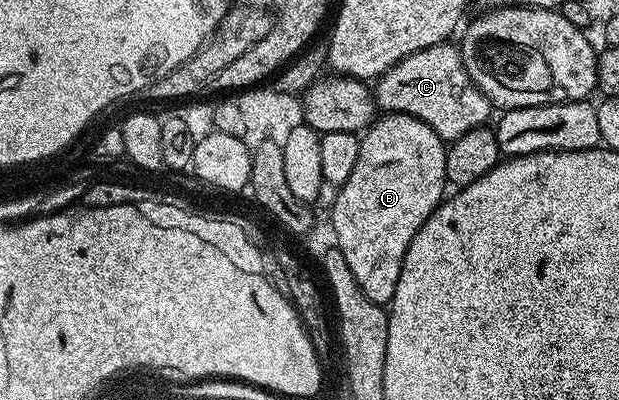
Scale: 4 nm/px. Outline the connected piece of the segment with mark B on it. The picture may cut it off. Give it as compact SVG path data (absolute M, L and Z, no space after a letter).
M387 113L380 116L362 134L357 151L357 163L353 166L349 179L345 179L345 183L338 186L336 193L339 194L336 195L335 202L331 205L331 229L335 232L334 244L341 251L341 255L345 255L345 263L349 263L349 271L353 271L353 279L357 279L357 287L361 287L361 291L365 291L365 295L369 295L369 299L373 299L373 303L384 307L390 306L393 291L397 291L397 278L401 275L401 263L405 259L405 251L409 251L409 243L413 243L413 235L417 235L417 231L421 231L425 219L429 219L429 215L433 215L433 211L439 206L440 201L444 200L445 192L443 193L443 189L448 188L447 176L445 175L446 154L447 145L439 138L437 131L433 131L433 127L429 127L421 119L408 113Z

